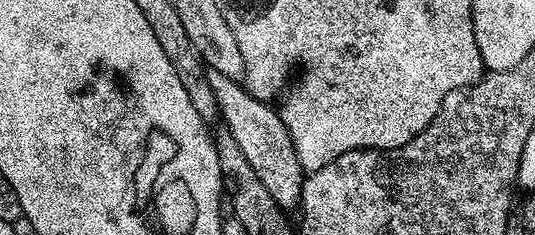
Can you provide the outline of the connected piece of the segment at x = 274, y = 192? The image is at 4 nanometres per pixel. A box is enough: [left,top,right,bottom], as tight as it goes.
[206,68,304,211]

